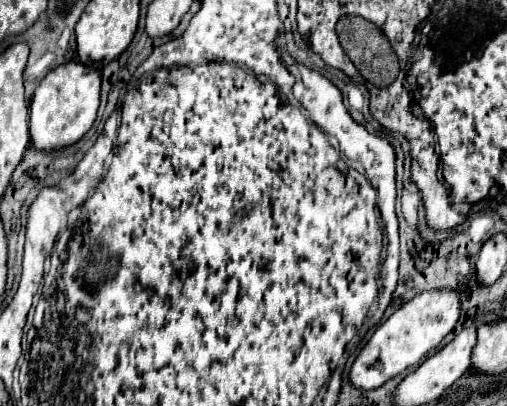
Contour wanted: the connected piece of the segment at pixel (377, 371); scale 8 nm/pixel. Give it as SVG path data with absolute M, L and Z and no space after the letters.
M441 289L441 291L423 291L413 297L409 303L399 307L367 341L367 345L357 355L351 365L349 381L361 389L377 389L387 383L391 377L403 373L407 367L417 365L429 351L433 351L447 333L453 331L461 313L459 293Z

